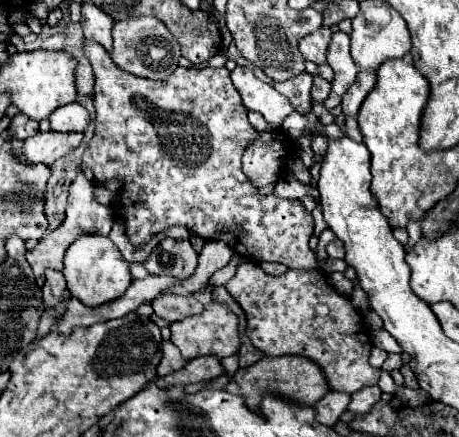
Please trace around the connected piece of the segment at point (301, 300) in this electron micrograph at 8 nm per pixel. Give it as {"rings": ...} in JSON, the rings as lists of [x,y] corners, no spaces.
{"rings":[[[242,259],[236,274],[226,283],[226,291],[246,313],[248,339],[266,357],[296,353],[314,361],[322,369],[330,391],[350,395],[366,385],[378,383],[380,369],[368,365],[372,343],[362,325],[362,317],[350,299],[328,285],[320,271],[288,269],[284,275],[272,277],[254,261]]]}

